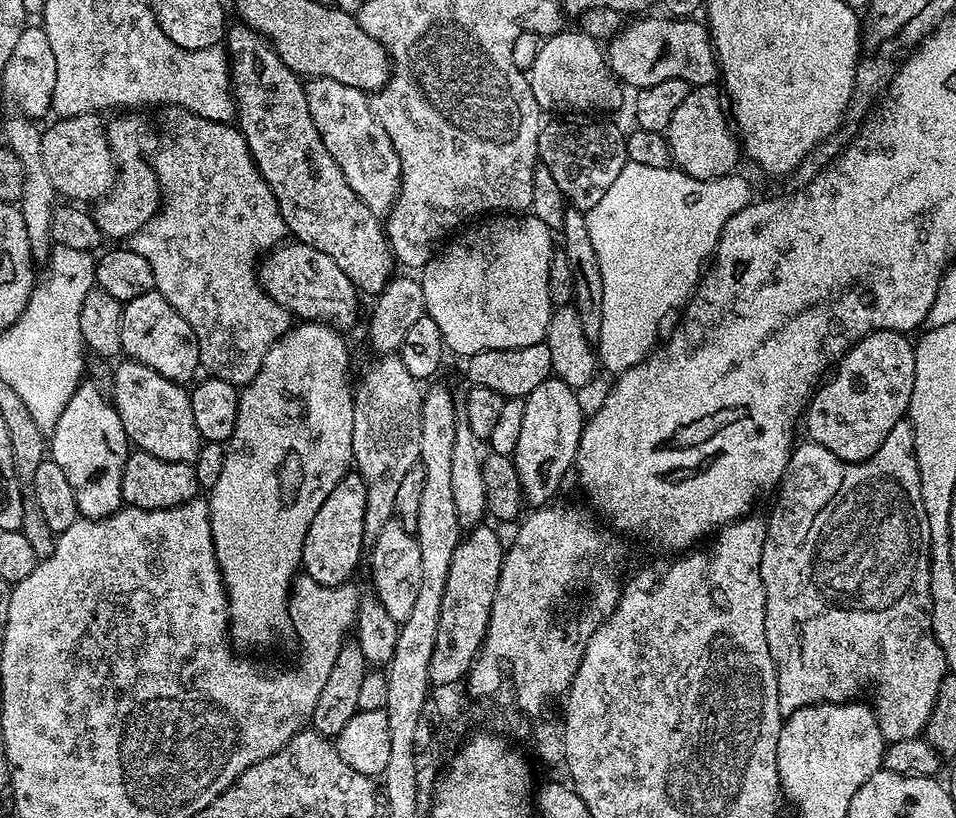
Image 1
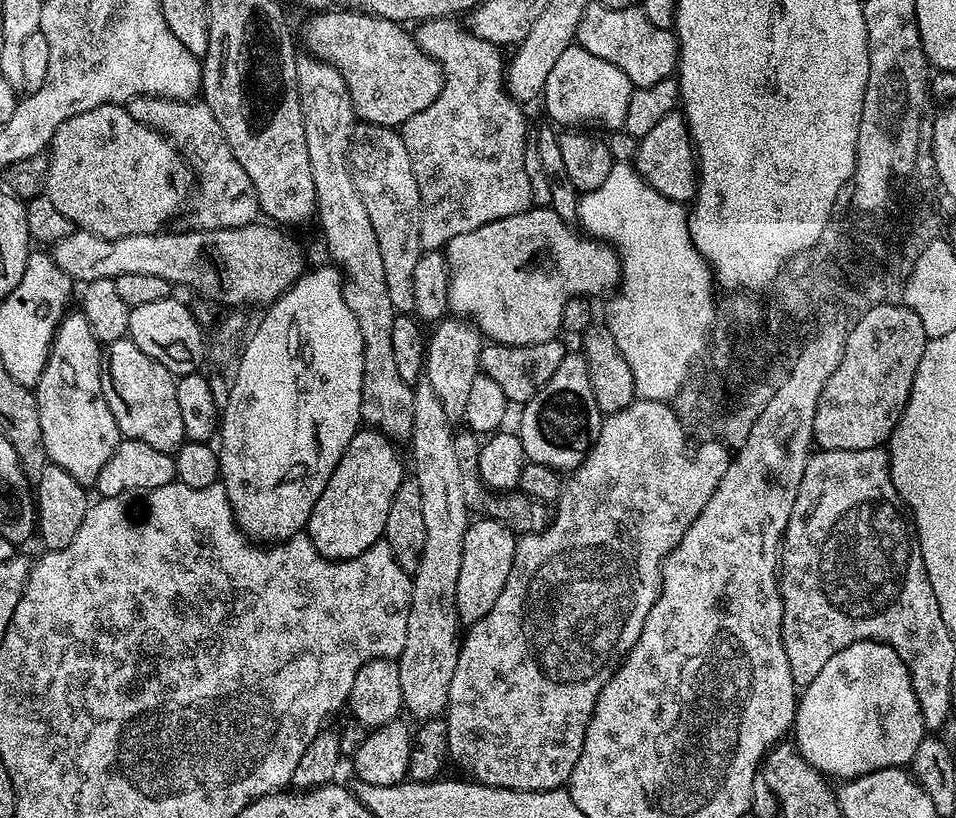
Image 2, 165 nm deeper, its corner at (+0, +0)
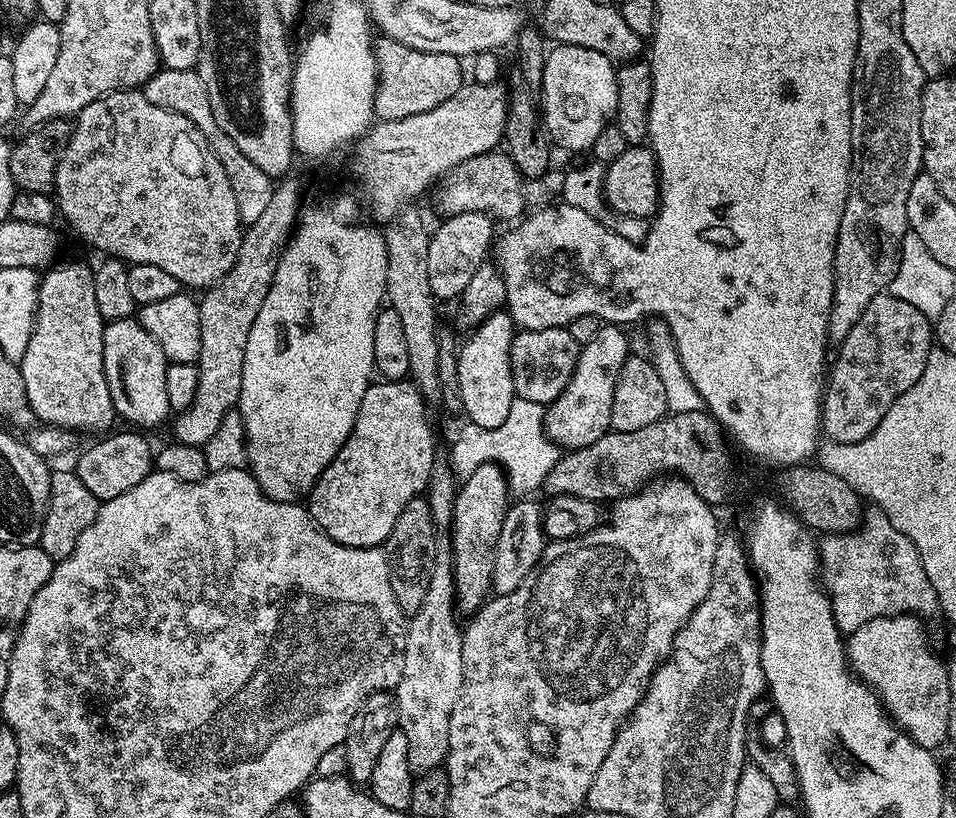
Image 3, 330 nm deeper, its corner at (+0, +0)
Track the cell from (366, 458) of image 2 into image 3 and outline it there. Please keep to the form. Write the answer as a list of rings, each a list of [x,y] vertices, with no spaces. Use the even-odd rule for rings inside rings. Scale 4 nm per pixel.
[[[385,380],[368,385],[366,394],[362,394],[362,406],[358,406],[358,418],[334,462],[318,478],[306,497],[306,507],[316,520],[325,536],[334,538],[336,544],[345,544],[351,548],[380,548],[384,539],[394,530],[394,521],[406,502],[415,496],[424,496],[433,468],[437,467],[436,440],[432,437],[432,428],[428,425],[429,405],[416,385],[403,380]]]

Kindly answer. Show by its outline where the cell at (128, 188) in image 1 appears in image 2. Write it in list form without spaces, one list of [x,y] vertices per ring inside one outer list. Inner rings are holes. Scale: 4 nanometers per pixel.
[[[136,96],[127,101],[126,107],[132,118],[163,132],[187,160],[198,189],[190,200],[193,229],[209,232],[257,223],[261,211],[254,182],[250,182],[250,174],[246,174],[238,158],[234,158],[234,150],[230,150],[230,142],[226,142],[226,134],[222,126],[218,126],[214,110],[210,110],[203,99],[167,100],[161,96]]]

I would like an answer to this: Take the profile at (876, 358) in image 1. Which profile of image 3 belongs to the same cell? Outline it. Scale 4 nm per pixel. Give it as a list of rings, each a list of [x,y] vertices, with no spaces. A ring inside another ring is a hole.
[[[881,294],[862,310],[862,318],[854,322],[854,330],[846,334],[846,338],[839,341],[840,353],[836,361],[831,361],[830,375],[826,380],[826,387],[822,397],[822,432],[829,440],[837,440],[839,444],[853,444],[862,442],[886,418],[886,410],[894,406],[894,402],[926,370],[926,358],[932,353],[934,347],[934,328],[930,320],[922,314],[921,310],[915,309],[909,302],[889,294]]]

